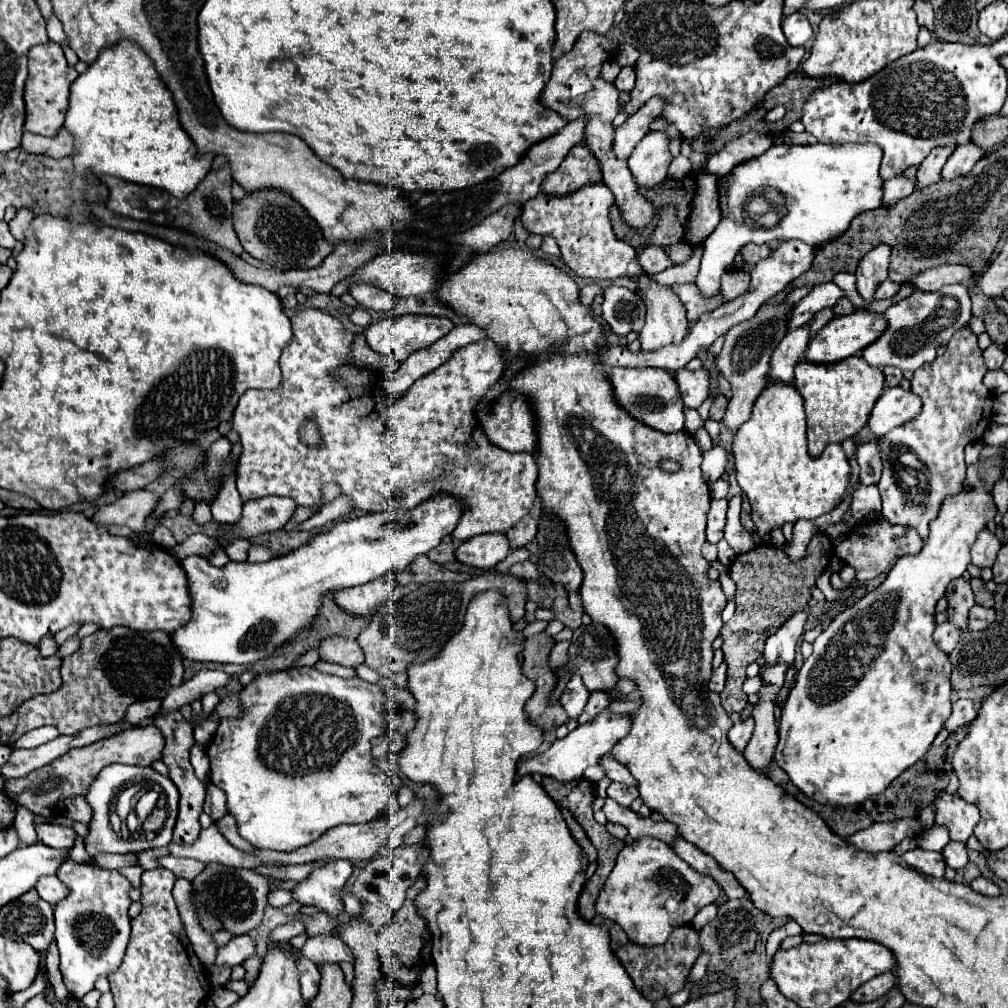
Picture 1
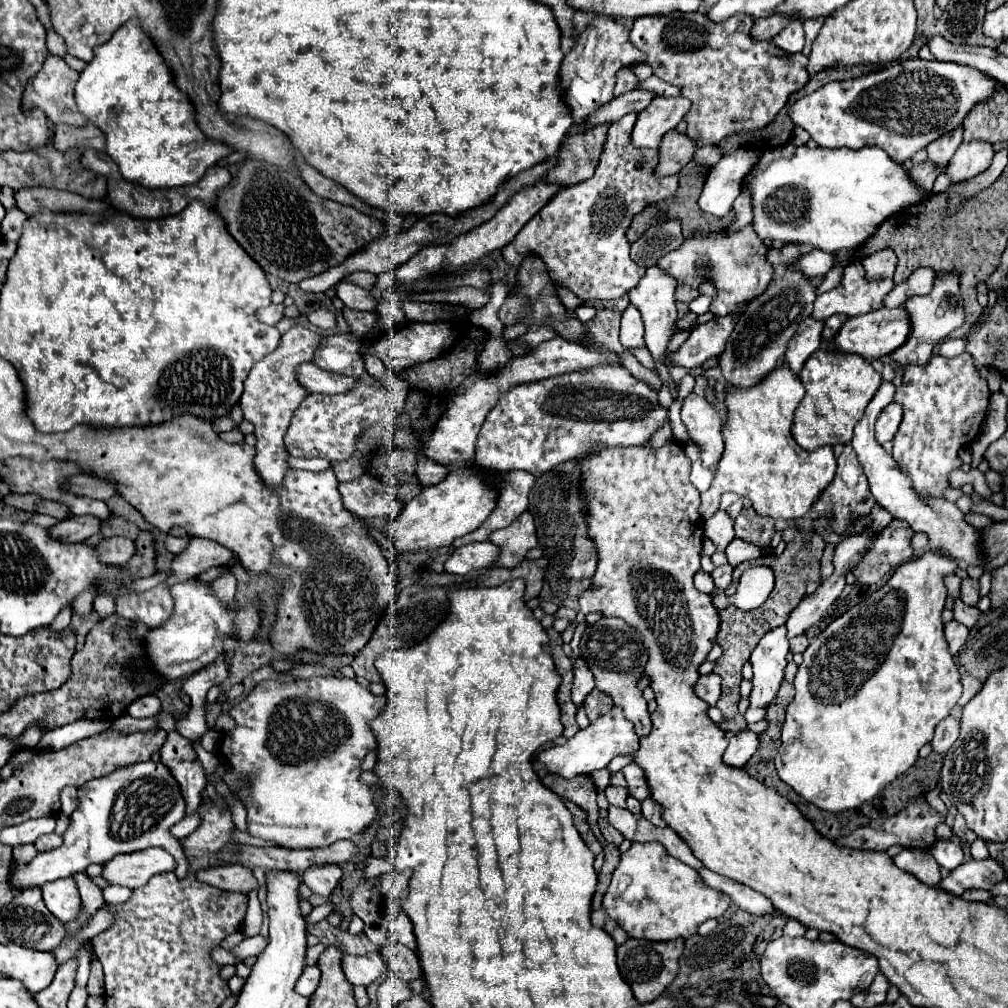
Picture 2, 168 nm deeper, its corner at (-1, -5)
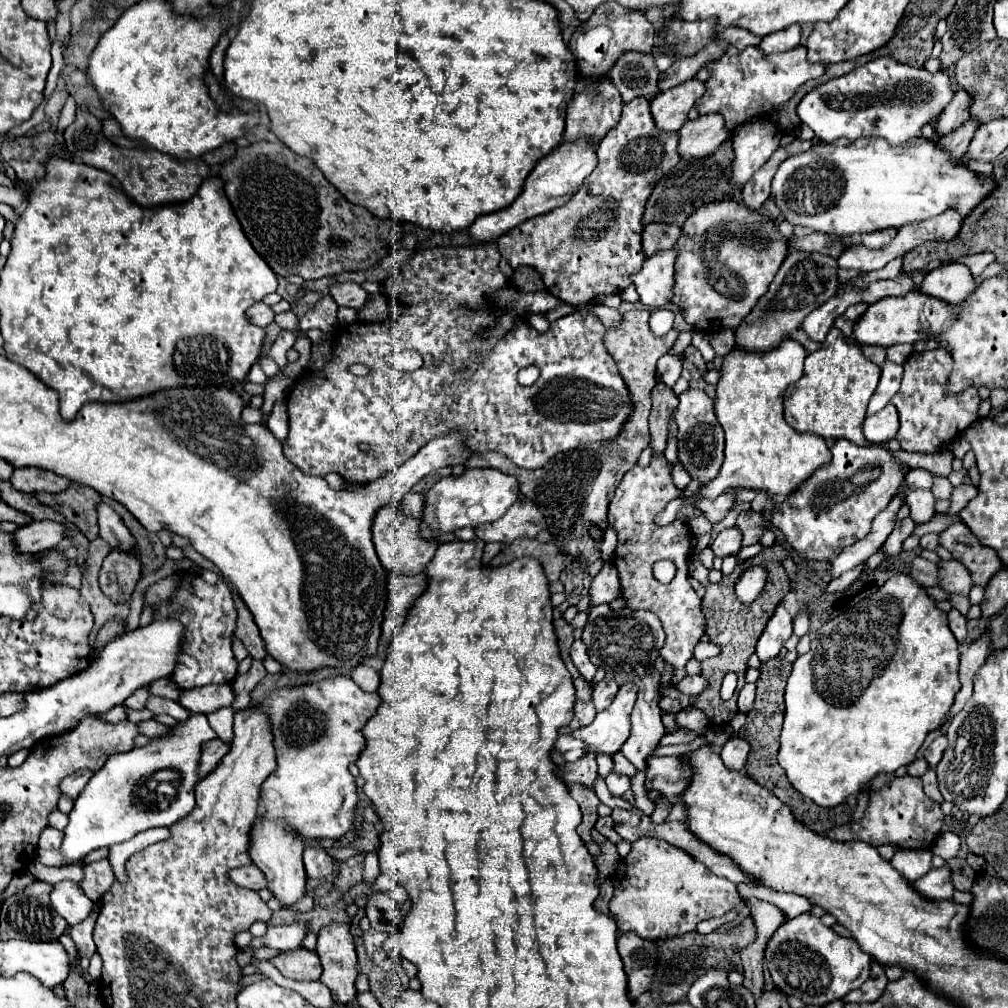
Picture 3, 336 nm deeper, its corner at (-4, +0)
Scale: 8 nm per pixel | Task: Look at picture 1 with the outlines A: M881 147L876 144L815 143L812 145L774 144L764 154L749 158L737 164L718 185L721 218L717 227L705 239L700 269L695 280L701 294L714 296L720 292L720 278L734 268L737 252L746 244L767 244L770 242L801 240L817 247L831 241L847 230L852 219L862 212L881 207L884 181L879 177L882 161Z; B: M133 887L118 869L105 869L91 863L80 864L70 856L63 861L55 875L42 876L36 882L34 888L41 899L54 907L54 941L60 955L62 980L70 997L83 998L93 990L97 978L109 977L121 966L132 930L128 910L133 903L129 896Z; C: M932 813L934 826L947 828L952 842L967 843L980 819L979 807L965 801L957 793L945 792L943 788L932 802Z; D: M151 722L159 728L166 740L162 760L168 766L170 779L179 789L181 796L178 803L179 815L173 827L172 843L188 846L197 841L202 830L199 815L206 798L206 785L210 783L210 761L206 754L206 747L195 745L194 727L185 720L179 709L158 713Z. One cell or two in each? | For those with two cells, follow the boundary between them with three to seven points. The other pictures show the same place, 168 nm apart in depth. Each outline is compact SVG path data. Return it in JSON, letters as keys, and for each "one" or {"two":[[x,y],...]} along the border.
{"A":"one","B":{"two":[[56,874],[66,887],[67,892],[54,907]]},"C":"one","D":{"two":[[194,744],[189,752],[189,760],[194,775],[205,785]]}}

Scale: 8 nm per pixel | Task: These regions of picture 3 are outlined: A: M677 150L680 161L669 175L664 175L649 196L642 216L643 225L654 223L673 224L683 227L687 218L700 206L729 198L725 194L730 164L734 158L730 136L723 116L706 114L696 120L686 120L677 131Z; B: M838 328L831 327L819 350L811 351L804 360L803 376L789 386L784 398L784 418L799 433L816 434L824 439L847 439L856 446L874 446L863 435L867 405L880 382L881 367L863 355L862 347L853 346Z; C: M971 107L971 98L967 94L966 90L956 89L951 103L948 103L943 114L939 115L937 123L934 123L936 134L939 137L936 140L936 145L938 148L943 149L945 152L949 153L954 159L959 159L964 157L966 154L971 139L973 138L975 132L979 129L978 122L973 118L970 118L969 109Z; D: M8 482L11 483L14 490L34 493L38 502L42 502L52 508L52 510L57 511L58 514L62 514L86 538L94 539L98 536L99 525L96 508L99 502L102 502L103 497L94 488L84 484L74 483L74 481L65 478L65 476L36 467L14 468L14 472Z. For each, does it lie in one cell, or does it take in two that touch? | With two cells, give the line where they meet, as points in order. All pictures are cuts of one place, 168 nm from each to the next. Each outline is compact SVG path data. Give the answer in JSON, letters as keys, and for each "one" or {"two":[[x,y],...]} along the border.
{"A":{"two":[[729,139],[727,138],[707,155],[692,160],[680,160]]},"B":"one","C":{"two":[[969,116],[958,127],[939,137]]},"D":{"two":[[74,483],[61,491],[49,492],[39,490],[34,493]]}}

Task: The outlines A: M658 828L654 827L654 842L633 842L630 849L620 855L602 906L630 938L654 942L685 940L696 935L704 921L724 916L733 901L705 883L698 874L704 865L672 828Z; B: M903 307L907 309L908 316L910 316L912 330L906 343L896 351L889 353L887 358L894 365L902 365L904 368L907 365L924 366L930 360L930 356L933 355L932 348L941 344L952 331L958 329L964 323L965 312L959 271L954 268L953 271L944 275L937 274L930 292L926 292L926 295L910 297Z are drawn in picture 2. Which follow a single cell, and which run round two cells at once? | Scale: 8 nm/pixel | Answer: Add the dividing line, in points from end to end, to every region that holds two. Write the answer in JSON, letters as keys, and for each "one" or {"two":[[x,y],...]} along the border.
{"A":{"two":[[654,842],[658,842],[673,857],[688,864],[697,871]]},"B":"one"}

